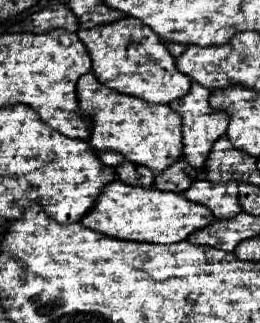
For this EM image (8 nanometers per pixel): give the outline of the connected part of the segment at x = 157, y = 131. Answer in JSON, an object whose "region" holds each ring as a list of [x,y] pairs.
{"region":[[[92,72],[80,76],[76,84],[80,112],[90,120],[92,132],[88,144],[98,152],[120,152],[126,160],[162,172],[182,154],[182,120],[168,104],[152,104],[142,98],[104,88]]]}

